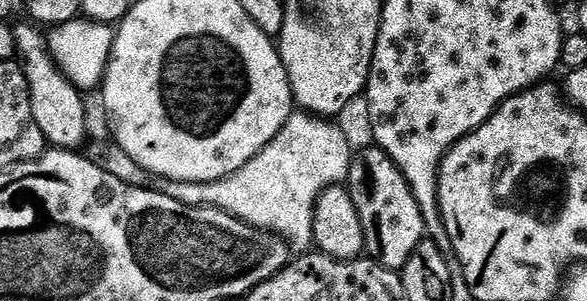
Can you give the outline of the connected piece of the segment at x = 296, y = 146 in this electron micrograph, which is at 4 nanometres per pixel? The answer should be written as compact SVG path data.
M310 113L292 114L286 125L277 133L277 137L273 137L271 144L254 155L240 171L234 171L233 174L212 183L182 183L172 179L159 179L157 190L173 197L173 201L181 201L181 205L215 207L218 211L229 213L249 225L260 227L262 231L282 235L294 248L310 248L315 238L313 221L319 195L327 187L346 184L351 174L351 143L347 140L346 133L331 123L334 122Z

